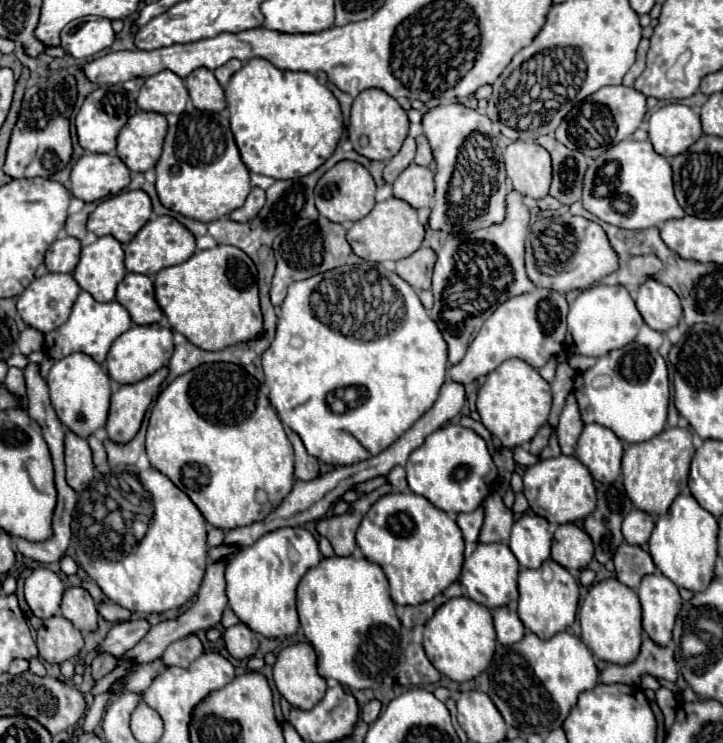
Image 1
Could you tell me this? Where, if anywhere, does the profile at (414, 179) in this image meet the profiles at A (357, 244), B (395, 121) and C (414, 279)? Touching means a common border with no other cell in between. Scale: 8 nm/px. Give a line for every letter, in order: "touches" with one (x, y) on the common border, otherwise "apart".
A: touches (405, 201)
B: apart
C: apart

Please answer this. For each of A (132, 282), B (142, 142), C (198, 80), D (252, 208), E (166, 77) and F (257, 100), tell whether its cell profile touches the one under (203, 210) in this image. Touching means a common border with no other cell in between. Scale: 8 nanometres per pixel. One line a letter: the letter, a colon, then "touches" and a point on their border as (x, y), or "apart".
A: apart
B: touches (163, 142)
C: touches (205, 110)
D: touches (241, 205)
E: touches (179, 113)
F: touches (235, 142)

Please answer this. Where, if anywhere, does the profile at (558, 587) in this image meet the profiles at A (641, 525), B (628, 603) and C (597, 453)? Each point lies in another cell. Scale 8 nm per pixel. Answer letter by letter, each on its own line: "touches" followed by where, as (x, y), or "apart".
A: apart
B: touches (578, 606)
C: apart

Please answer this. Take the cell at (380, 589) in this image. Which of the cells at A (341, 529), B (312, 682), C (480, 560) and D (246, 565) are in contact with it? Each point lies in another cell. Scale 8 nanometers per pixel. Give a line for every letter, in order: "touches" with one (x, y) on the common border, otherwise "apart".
A: touches (344, 556)
B: touches (316, 660)
C: apart
D: touches (296, 590)

